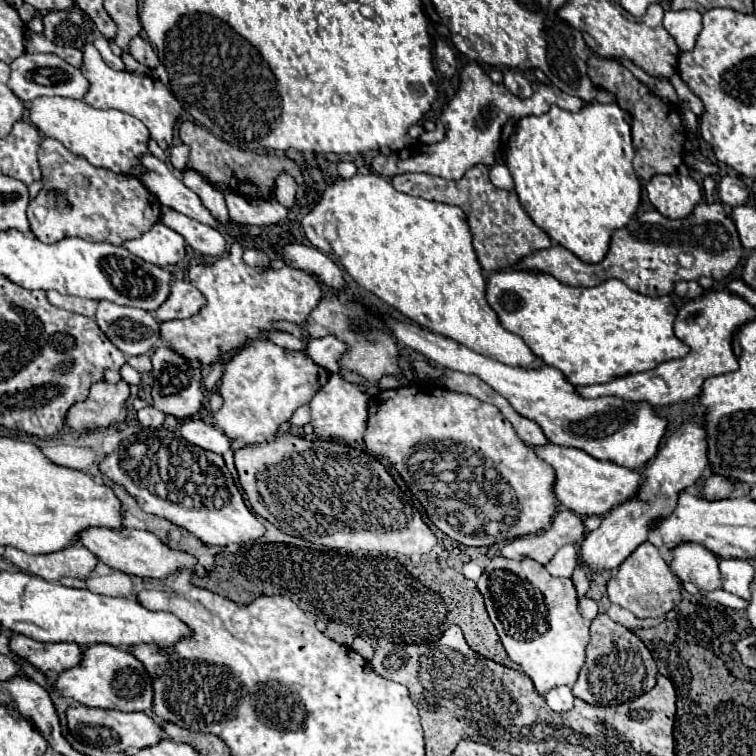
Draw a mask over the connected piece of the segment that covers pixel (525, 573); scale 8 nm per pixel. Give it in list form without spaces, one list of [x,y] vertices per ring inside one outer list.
[[[495,556],[483,576],[477,582],[479,592],[485,598],[485,606],[491,622],[497,628],[497,634],[509,654],[509,658],[521,666],[521,670],[531,678],[539,696],[547,696],[549,690],[557,686],[573,686],[579,670],[585,662],[585,646],[589,642],[589,622],[581,618],[577,612],[577,590],[571,578],[555,578],[551,576],[539,562],[531,558],[523,558],[521,562]]]

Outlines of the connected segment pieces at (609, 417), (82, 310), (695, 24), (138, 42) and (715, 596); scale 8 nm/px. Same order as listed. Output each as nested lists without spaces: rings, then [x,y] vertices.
[[[381,314],[381,318],[385,322],[385,328],[395,336],[397,342],[421,352],[427,360],[439,364],[441,368],[479,376],[483,382],[495,388],[503,398],[507,398],[521,416],[535,420],[543,428],[549,442],[553,444],[579,448],[597,460],[607,460],[631,470],[643,468],[651,458],[655,458],[659,450],[659,442],[665,436],[669,422],[667,418],[659,416],[655,406],[651,406],[645,400],[627,402],[617,396],[583,398],[577,392],[577,386],[573,386],[557,368],[551,366],[543,366],[541,370],[513,368],[493,358],[481,356],[469,350],[467,346],[457,344],[451,338],[423,330],[421,326],[409,320],[399,320],[391,314]]]
[[[49,290],[47,292],[47,298],[53,306],[59,306],[63,310],[69,310],[69,312],[75,312],[75,314],[83,314],[83,316],[93,316],[95,310],[97,310],[97,300],[87,300],[87,298],[79,298],[79,296],[65,296],[65,294],[59,294],[57,290]]]
[[[667,10],[663,26],[675,38],[679,50],[687,52],[695,46],[695,38],[701,30],[701,14],[695,10]]]
[[[135,36],[135,38],[131,40],[131,56],[133,56],[137,62],[145,64],[147,68],[155,68],[155,66],[159,64],[159,58],[157,58],[157,52],[153,50],[153,46],[151,46],[147,40],[139,38],[139,36]]]
[[[725,590],[703,592],[703,596],[711,598],[713,602],[719,602],[719,604],[723,604],[723,606],[727,606],[727,608],[733,608],[733,610],[747,610],[747,606],[749,606],[747,600],[743,600],[743,598],[739,598],[739,596],[731,594],[731,592],[725,592]]]

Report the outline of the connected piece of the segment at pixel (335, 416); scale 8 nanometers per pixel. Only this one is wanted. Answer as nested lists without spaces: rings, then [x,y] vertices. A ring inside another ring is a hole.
[[[331,374],[329,382],[311,400],[311,424],[319,438],[343,440],[351,446],[363,446],[363,434],[367,428],[367,404],[369,396],[355,384],[347,382],[341,374]]]

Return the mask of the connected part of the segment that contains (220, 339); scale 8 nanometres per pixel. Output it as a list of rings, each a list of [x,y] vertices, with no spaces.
[[[233,242],[231,250],[217,258],[211,266],[191,266],[189,280],[195,280],[195,286],[205,294],[207,306],[191,318],[161,324],[161,338],[167,340],[171,348],[179,350],[179,354],[199,360],[203,366],[217,362],[219,352],[237,350],[245,342],[259,338],[265,330],[271,330],[273,320],[303,324],[323,298],[319,282],[309,274],[291,266],[283,266],[279,270],[251,268],[241,256],[241,242]]]

